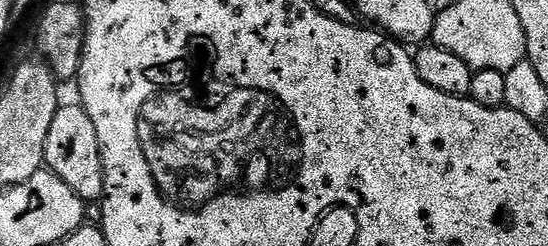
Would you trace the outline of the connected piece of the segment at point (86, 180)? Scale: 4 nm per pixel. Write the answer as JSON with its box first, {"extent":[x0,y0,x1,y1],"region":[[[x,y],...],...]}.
{"extent":[44,105,104,204],"region":[[[81,105],[59,106],[56,117],[52,117],[52,129],[48,129],[48,141],[44,145],[45,166],[53,171],[72,193],[76,193],[87,204],[99,202],[104,193],[104,165],[100,157],[100,141],[96,137],[96,125]]]}

